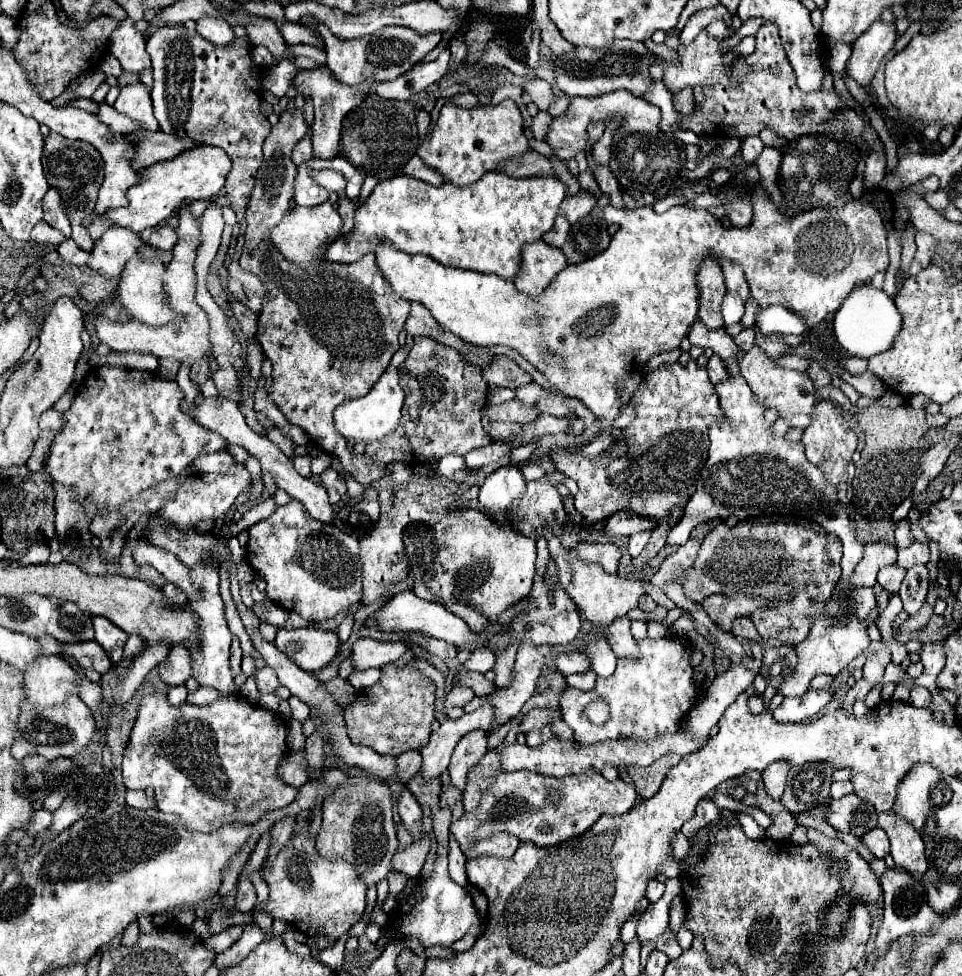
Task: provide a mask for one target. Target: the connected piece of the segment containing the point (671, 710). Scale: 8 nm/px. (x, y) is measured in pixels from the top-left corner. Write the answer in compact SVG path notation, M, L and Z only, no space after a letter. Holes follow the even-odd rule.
M663 637L663 639L639 639L639 659L625 657L617 659L617 669L611 677L603 679L597 677L595 689L591 691L579 691L573 687L567 687L561 695L561 709L565 715L565 721L571 725L575 733L575 741L581 745L593 745L607 739L619 739L619 737L631 737L637 741L651 741L659 735L677 733L679 723L685 717L685 713L695 705L695 701L701 695L701 689L697 687L693 675L695 669L691 665L691 649L689 641L683 637ZM595 699L605 699L611 705L611 719L605 725L593 725L585 715L583 709Z

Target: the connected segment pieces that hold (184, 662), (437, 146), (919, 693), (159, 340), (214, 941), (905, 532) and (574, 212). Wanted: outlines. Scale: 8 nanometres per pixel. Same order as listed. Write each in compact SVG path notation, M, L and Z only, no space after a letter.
M173 645L167 659L159 665L159 675L167 685L185 685L191 677L191 655L185 645Z
M503 99L497 105L475 105L471 109L447 101L441 107L433 135L421 143L417 155L435 169L445 183L465 187L479 181L483 173L497 169L507 159L527 151L529 141L523 133L523 117L511 99Z
M913 687L909 703L915 707L929 707L931 705L931 693L925 687Z
M183 203L177 211L179 225L177 225L177 243L173 247L173 259L165 267L163 273L163 291L167 295L169 307L175 311L175 319L171 319L163 327L149 327L139 321L127 321L127 323L115 323L101 315L93 317L93 325L97 331L97 339L105 345L109 345L113 351L139 351L139 353L151 353L155 357L175 359L179 363L193 365L199 359L211 357L211 343L209 343L209 317L207 313L197 305L195 301L195 251L201 241L201 219L191 213L191 205Z
M241 925L227 927L225 931L221 931L221 933L217 933L217 935L211 935L211 937L207 937L207 939L203 939L203 945L205 945L207 949L211 949L215 955L219 955L219 953L223 953L225 949L229 949L229 947L241 937L241 933L243 933L243 927L241 927Z
M909 519L899 521L899 523L897 523L897 529L895 529L895 545L897 545L899 549L903 549L903 547L911 545L913 541L915 541L915 539L913 539L913 535L911 535Z
M581 189L577 195L563 199L559 213L563 213L571 223L575 223L581 217L585 217L593 209L593 205L595 205L595 195L587 189Z

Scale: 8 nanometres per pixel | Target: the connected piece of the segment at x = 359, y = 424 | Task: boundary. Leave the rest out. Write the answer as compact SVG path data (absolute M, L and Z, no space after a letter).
M389 365L385 369L385 373L381 375L381 379L375 383L375 387L359 399L351 399L341 403L335 409L335 429L347 439L347 441L363 441L363 443L371 443L371 441L379 441L383 439L387 433L391 433L401 419L401 407L403 407L403 389L399 387L399 373L397 373L399 365Z

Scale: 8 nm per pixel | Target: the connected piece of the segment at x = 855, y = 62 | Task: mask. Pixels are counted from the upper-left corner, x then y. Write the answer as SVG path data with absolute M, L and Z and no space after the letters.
M881 19L875 21L875 25L861 33L853 43L853 53L847 61L847 75L861 87L867 87L877 73L881 59L893 49L895 39L897 33L893 23L885 23Z

